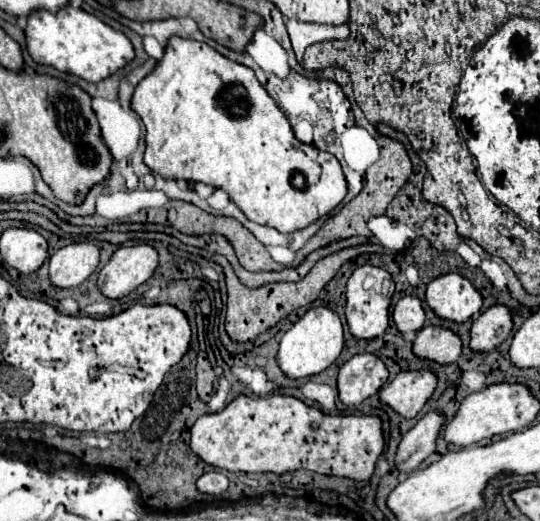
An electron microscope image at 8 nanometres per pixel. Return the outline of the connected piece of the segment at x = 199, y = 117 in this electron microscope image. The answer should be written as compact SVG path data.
M170 37L168 45L166 45L166 53L164 57L156 63L156 67L152 69L152 73L148 73L134 89L132 95L132 109L140 115L144 127L146 127L146 151L144 151L144 163L158 175L162 175L164 179L184 179L184 181L202 181L206 185L212 187L220 187L228 193L230 201L234 201L242 213L250 219L256 221L260 225L270 225L274 229L278 229L280 233L292 233L298 229L304 229L306 225L314 223L318 217L328 215L344 197L346 197L346 179L344 173L340 169L338 159L332 153L320 151L316 145L308 145L302 143L294 137L292 127L286 119L286 115L278 109L276 101L266 93L266 89L258 83L254 71L246 65L240 65L236 61L230 61L228 57L220 55L216 49L212 49L210 45L202 43L202 41L194 41L194 39L182 39L182 37Z

